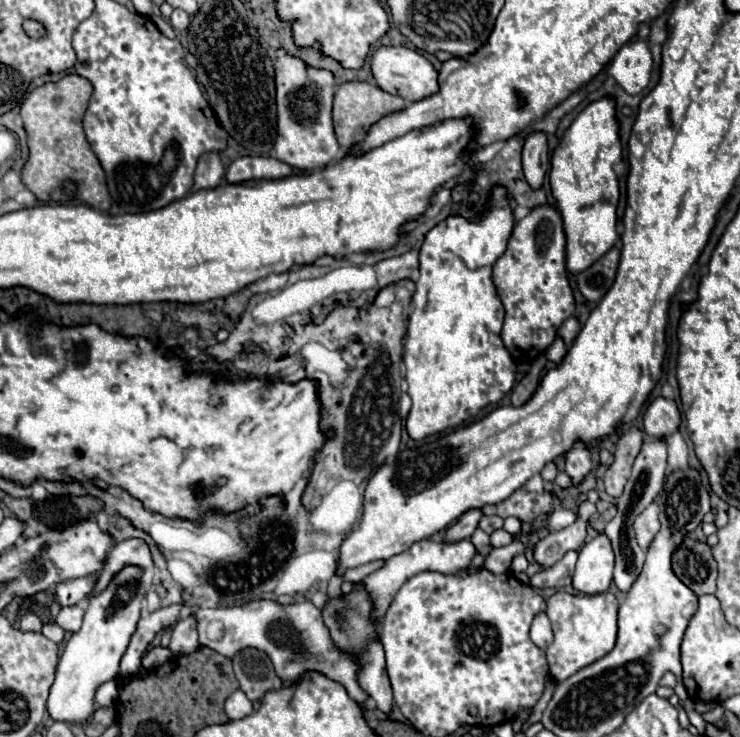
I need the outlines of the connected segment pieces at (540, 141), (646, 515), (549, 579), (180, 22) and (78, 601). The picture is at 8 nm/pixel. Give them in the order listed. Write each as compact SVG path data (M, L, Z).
M541 132L529 134L523 146L523 172L533 190L539 190L543 186L547 170L549 170L547 136Z
M649 504L633 522L633 528L635 528L635 536L637 536L637 544L647 550L647 546L651 544L653 536L657 534L659 530L659 518L657 518L659 510L657 510L657 504Z
M567 552L555 566L539 570L535 576L530 577L530 586L533 588L563 588L571 584L571 576L577 564L577 552Z
M173 10L173 14L171 14L169 22L171 22L171 26L173 26L175 30L185 30L185 28L189 26L191 18L189 18L183 10Z
M89 574L89 576L81 576L69 582L61 582L55 586L55 602L59 606L81 606L85 602L85 598L93 592L97 584L97 574Z

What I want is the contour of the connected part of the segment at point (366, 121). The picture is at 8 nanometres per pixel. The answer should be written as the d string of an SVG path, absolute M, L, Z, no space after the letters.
M345 82L337 88L335 92L335 102L333 102L333 126L335 126L335 136L339 140L339 144L343 148L349 148L357 142L363 140L367 128L371 124L375 124L379 118L403 110L407 106L405 100L401 100L399 96L393 96L389 92L383 92L381 88L377 88L375 84L367 84L367 82Z

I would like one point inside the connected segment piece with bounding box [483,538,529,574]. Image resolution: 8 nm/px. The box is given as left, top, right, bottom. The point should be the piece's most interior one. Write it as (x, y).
(499, 559)

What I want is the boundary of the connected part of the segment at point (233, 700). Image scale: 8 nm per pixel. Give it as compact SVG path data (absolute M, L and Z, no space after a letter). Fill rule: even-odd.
M235 690L227 700L225 700L225 714L231 718L231 720L241 720L245 716L249 716L253 712L253 704L251 700L241 692L241 690Z

